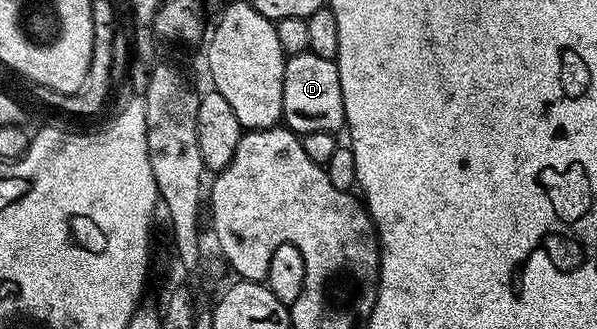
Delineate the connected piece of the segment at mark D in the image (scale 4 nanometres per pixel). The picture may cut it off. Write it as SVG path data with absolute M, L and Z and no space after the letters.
M311 52L293 54L285 61L282 76L282 122L298 135L310 132L336 134L345 129L344 97L338 68L331 58L314 56Z

